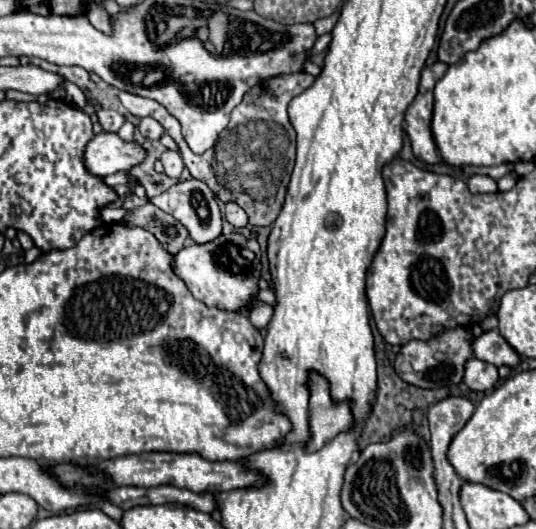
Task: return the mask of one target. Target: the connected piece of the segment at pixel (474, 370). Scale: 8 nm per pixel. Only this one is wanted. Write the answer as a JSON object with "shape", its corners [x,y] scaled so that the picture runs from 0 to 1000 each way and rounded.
{"shape":[[[888,675],[866,690],[866,724],[881,739],[914,739],[929,720],[929,698]]]}

